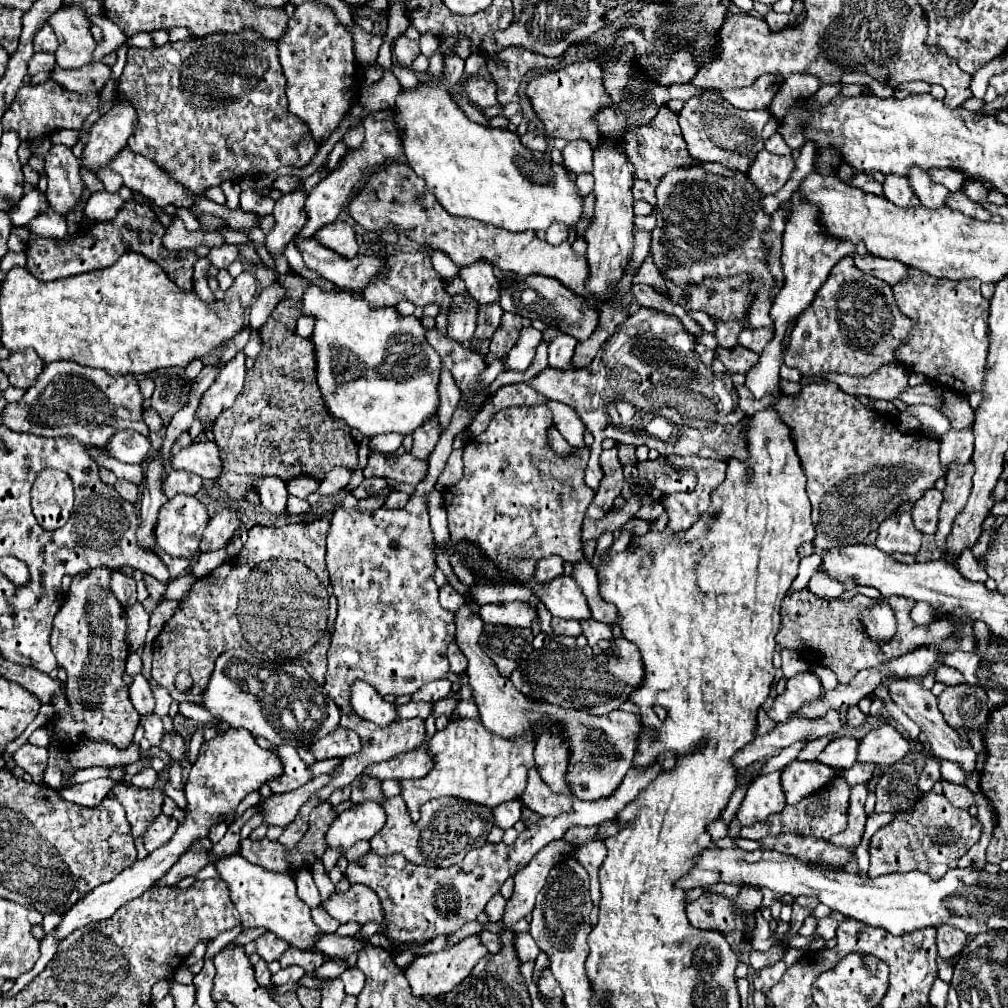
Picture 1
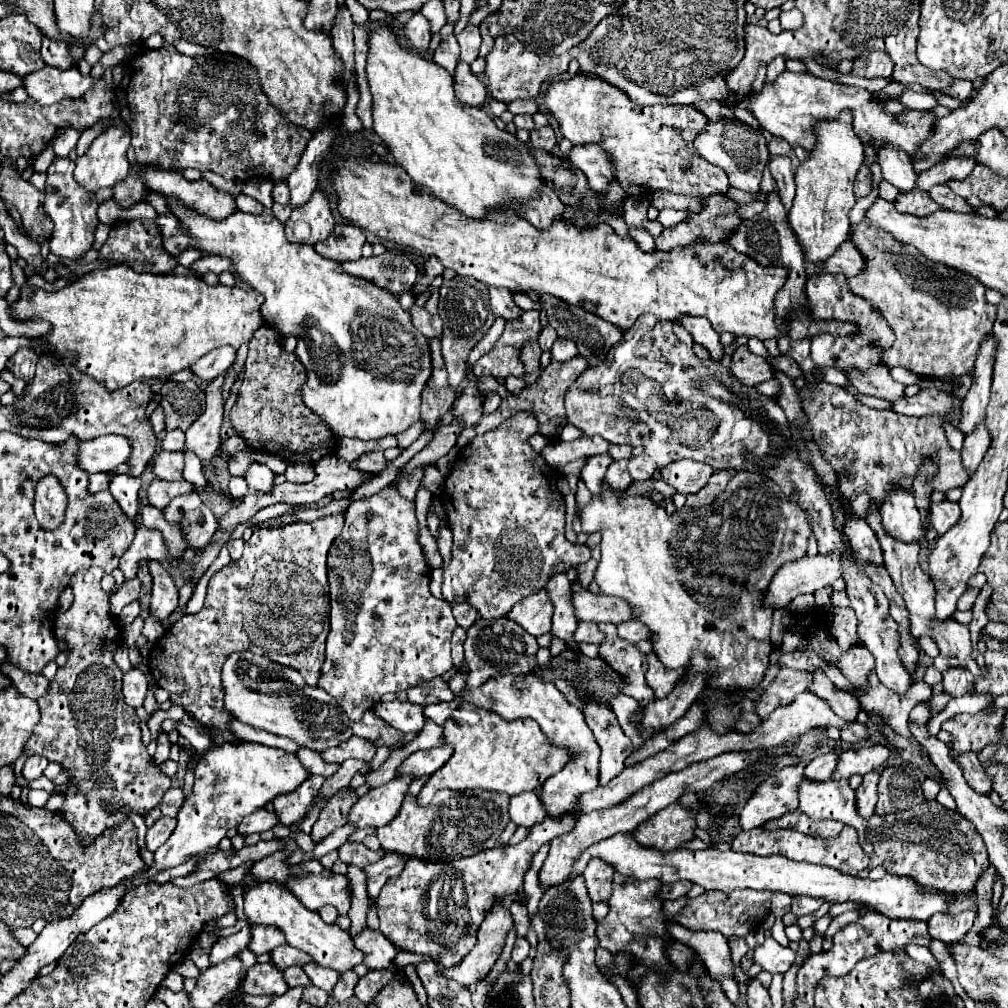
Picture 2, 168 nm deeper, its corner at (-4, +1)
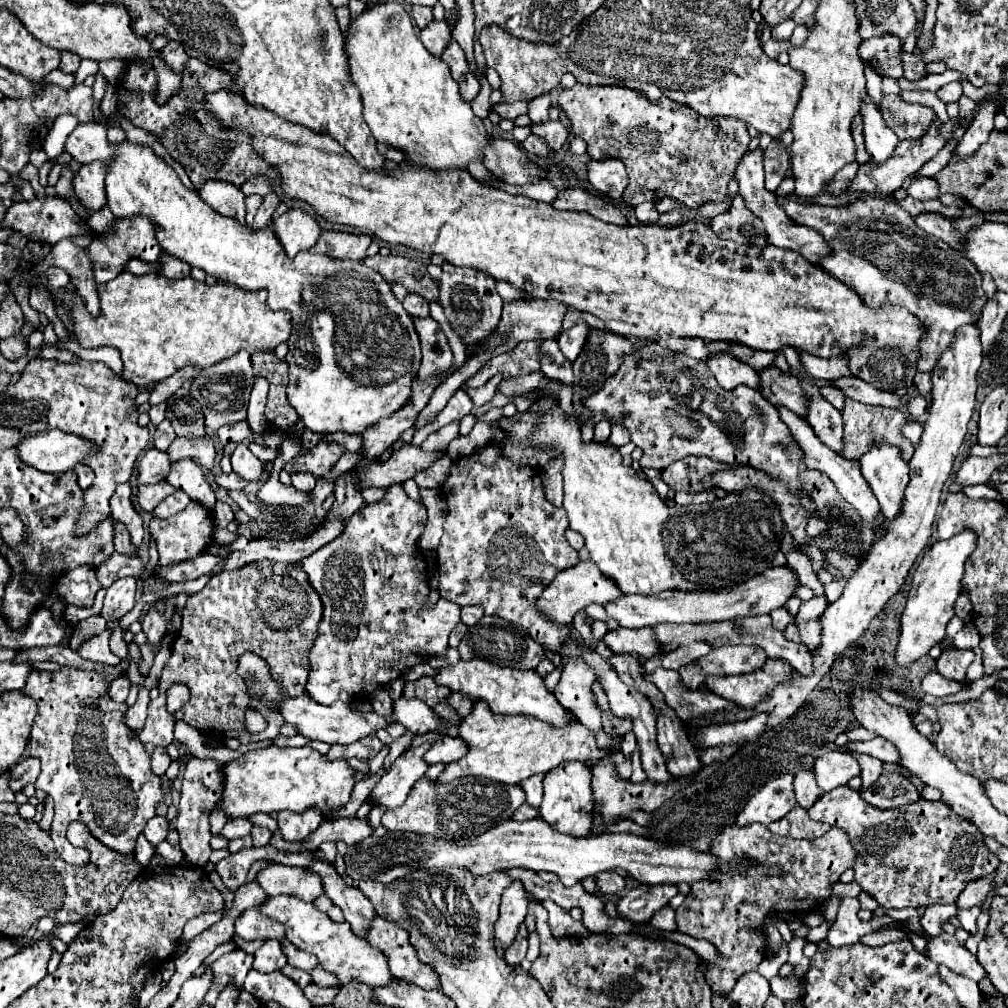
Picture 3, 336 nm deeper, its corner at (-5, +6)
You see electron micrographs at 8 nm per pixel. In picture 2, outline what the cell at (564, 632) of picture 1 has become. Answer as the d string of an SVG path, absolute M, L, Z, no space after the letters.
M580 622L578 630L574 634L576 642L586 642L586 644L600 644L604 634L598 630L598 626L594 622Z

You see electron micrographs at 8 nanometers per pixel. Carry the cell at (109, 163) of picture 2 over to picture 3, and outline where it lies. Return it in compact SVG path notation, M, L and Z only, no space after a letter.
M93 161L89 165L81 165L81 169L75 173L73 179L75 193L79 193L79 201L83 201L83 205L91 211L97 211L107 203L105 177L107 177L105 161Z

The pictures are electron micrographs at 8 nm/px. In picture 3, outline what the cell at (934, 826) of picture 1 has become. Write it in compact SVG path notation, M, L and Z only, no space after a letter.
M841 785L839 789L823 793L809 809L809 815L813 821L823 821L833 827L843 827L847 831L851 843L859 853L859 863L855 863L853 867L855 881L861 885L863 891L871 893L885 909L953 903L969 881L991 875L999 865L999 859L985 847L983 839L977 839L977 827L963 817L955 817L951 807L943 805L943 801L919 799L901 809L879 811L869 805L859 791L851 789L849 785Z

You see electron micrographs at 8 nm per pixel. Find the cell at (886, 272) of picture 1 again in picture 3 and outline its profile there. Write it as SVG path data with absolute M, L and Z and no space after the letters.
M757 147L755 151L747 151L737 169L735 169L735 179L739 183L739 195L743 197L745 205L749 211L753 211L753 215L757 215L763 223L765 223L765 229L767 229L767 237L769 237L769 243L775 245L775 247L783 247L783 249L791 249L791 251L797 251L801 253L807 261L811 263L819 263L823 257L829 257L833 253L833 249L829 247L829 243L821 237L819 231L811 229L811 227L803 227L803 225L797 225L795 221L791 221L785 211L777 205L777 195L767 191L765 189L765 171L763 171L763 149Z

